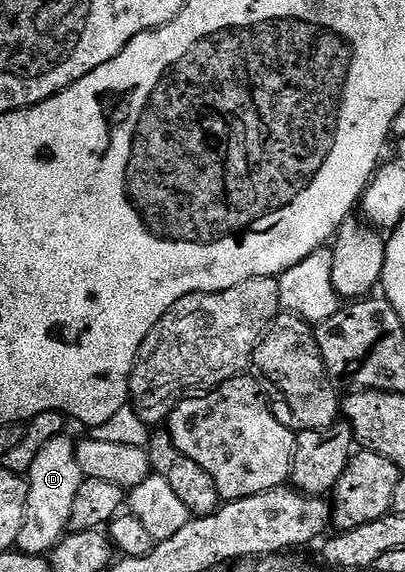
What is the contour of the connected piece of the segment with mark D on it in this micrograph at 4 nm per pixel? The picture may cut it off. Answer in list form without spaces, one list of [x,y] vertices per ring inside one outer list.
[[[62,434],[51,438],[43,450],[39,450],[39,458],[31,462],[31,470],[27,473],[27,502],[25,503],[25,521],[17,535],[16,547],[32,556],[45,556],[53,551],[53,547],[66,535],[73,519],[75,494],[79,494],[79,486],[83,477],[77,461],[77,444]]]

